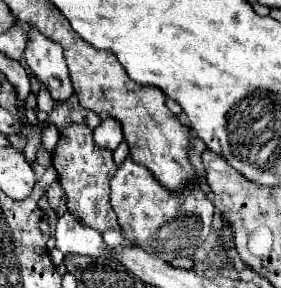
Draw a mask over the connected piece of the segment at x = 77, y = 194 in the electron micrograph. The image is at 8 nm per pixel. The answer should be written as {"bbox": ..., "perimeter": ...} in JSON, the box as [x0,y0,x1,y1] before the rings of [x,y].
{"bbox":[53,125,119,233],"perimeter":[[[69,125],[61,129],[59,143],[53,151],[53,167],[57,169],[57,177],[67,193],[67,209],[77,219],[83,219],[87,227],[93,227],[99,233],[119,229],[117,215],[109,203],[109,181],[111,173],[117,171],[117,165],[111,151],[93,145],[93,131],[87,125]]]}

